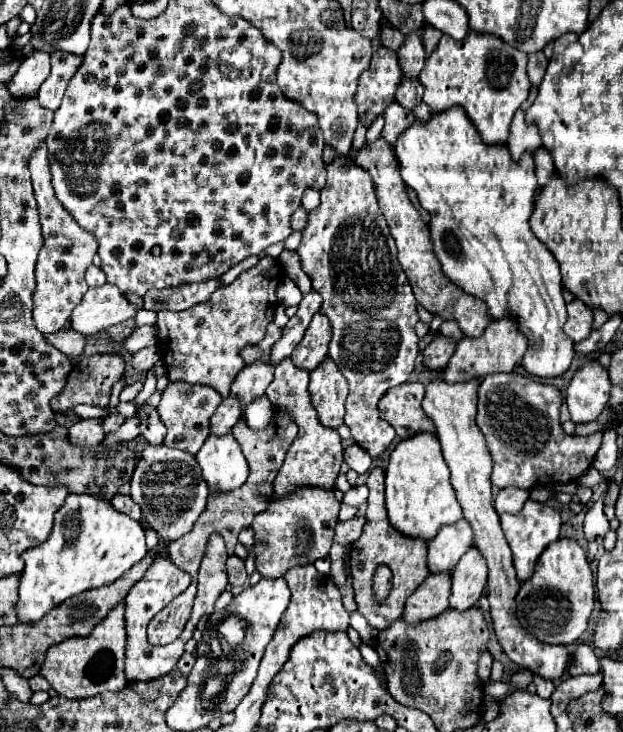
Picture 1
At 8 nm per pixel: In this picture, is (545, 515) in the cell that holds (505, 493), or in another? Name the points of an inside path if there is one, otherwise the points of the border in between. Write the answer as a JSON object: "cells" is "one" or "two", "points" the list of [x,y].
{"cells":"two","points":[[499,515],[505,513],[518,514],[518,512],[520,512],[520,510],[522,510],[522,508],[524,507],[526,500],[529,499]]}

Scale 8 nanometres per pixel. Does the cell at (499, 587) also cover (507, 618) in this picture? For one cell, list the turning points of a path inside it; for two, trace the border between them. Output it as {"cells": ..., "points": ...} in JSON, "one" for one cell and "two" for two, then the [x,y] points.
{"cells":"one","points":[[505,602]]}

